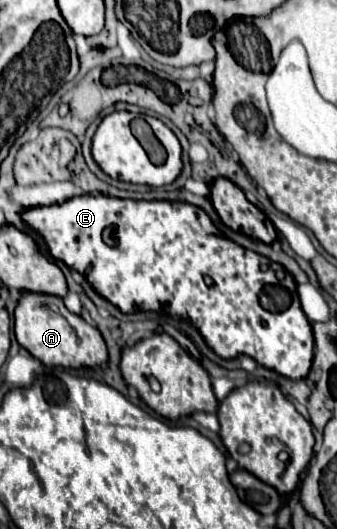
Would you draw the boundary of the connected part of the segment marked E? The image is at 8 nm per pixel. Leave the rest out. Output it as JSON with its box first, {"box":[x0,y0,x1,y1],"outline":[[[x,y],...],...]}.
{"box":[21,195,313,379],"outline":[[[79,195],[63,203],[31,207],[21,219],[43,237],[53,259],[85,275],[95,293],[113,303],[119,311],[159,311],[171,319],[187,319],[223,359],[249,355],[259,365],[287,379],[307,377],[313,357],[313,333],[299,301],[293,299],[281,313],[271,313],[259,303],[259,293],[264,286],[279,284],[279,265],[223,237],[203,209],[181,201],[133,201],[109,195]]]}

